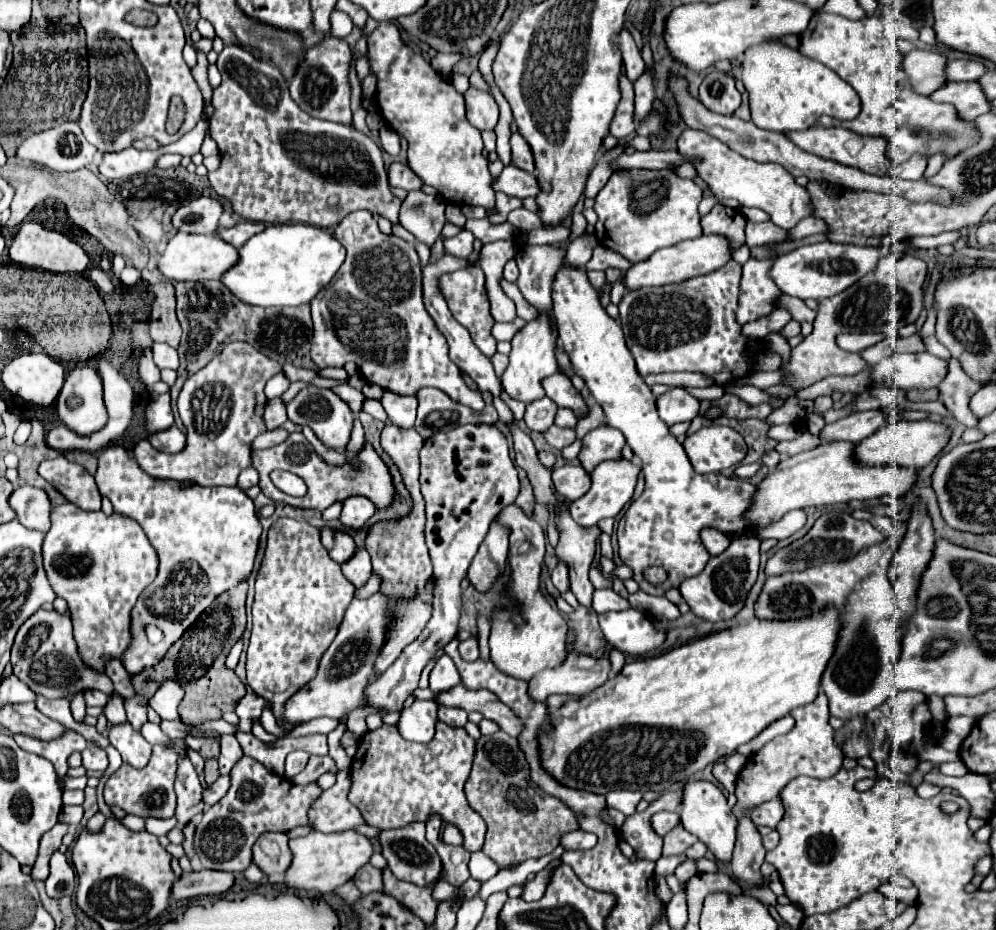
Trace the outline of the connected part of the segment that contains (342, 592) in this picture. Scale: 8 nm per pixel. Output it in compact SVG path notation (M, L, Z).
M279 518L271 526L255 582L247 684L273 706L281 728L291 732L297 726L283 720L283 708L301 686L315 678L319 656L331 646L353 596L355 586L343 576L341 566L327 556L321 544L321 528L289 518Z

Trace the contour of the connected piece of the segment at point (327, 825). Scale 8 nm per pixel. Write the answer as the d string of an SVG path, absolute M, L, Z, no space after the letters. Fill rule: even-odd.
M347 770L337 774L337 782L325 790L311 806L309 818L319 832L343 832L359 824L365 824L359 810L347 800L351 788L351 776Z

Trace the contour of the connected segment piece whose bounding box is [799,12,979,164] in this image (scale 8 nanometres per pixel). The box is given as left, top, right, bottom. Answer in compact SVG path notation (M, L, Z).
M815 12L809 28L803 34L805 36L801 36L799 52L837 72L855 88L861 98L861 116L849 122L831 118L817 120L819 126L845 126L859 136L887 138L887 156L893 164L909 160L911 154L925 154L929 158L941 152L945 158L949 158L979 140L975 122L959 120L959 114L955 112L955 108L951 108L951 104L933 102L927 96L919 96L911 88L911 82L901 64L903 54L899 52L897 44L893 46L885 40L883 32L879 30L877 18L865 16L861 20L847 20L843 16Z

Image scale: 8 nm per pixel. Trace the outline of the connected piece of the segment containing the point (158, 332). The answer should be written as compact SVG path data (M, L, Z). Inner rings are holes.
M170 282L151 286L155 300L151 309L151 338L177 348L181 340L181 324L175 314L175 288Z

